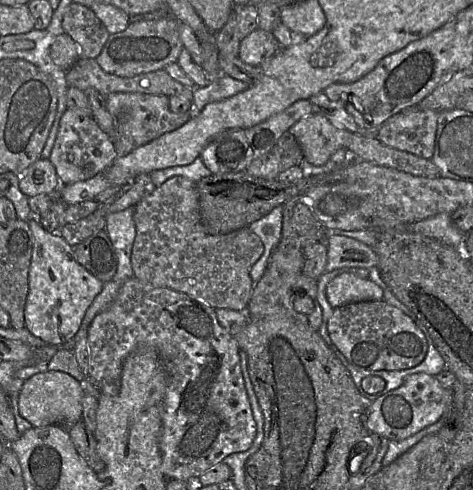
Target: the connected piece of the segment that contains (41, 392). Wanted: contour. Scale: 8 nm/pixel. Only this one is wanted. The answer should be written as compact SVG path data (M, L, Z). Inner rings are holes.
M43 369L24 381L18 395L18 410L32 427L59 425L70 429L82 420L82 397L80 382L67 373Z

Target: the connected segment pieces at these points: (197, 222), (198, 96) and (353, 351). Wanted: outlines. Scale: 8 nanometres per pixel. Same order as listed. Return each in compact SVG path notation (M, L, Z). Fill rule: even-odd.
M183 176L166 180L134 206L133 219L136 236L131 264L135 278L154 287L185 293L214 309L227 308L246 312L254 286L250 269L263 254L264 245L259 236L248 227L227 234L210 234L201 221L195 182Z
M222 74L207 86L194 89L193 108L200 112L207 104L232 97L249 88L250 84Z
M384 299L354 302L335 308L328 321L328 332L348 362L366 370L413 368L422 362L427 352L425 336L414 321Z

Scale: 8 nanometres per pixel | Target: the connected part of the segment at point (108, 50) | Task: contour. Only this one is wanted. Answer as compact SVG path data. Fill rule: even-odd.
M172 15L157 20L131 22L124 31L109 35L96 61L105 72L121 77L162 70L168 64L177 62L184 48L179 23Z

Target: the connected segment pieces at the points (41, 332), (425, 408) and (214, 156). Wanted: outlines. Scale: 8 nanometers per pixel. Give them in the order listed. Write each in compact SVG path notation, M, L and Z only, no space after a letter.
M32 215L27 222L34 245L24 309L25 328L48 345L68 346L78 332L87 309L102 291L104 283L78 263L73 247L59 233L43 229L39 216Z
M418 372L409 375L398 388L371 401L362 420L370 433L388 440L403 440L437 422L447 401L448 388L441 386L435 376Z
M298 100L284 111L245 129L227 130L214 137L202 150L200 158L212 174L245 171L250 163L268 153L281 135L300 119L313 113L309 100Z

